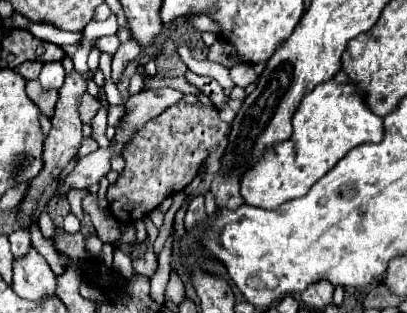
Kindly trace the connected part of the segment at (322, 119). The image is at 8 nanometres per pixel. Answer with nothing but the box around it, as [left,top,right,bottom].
[240,80,382,210]

